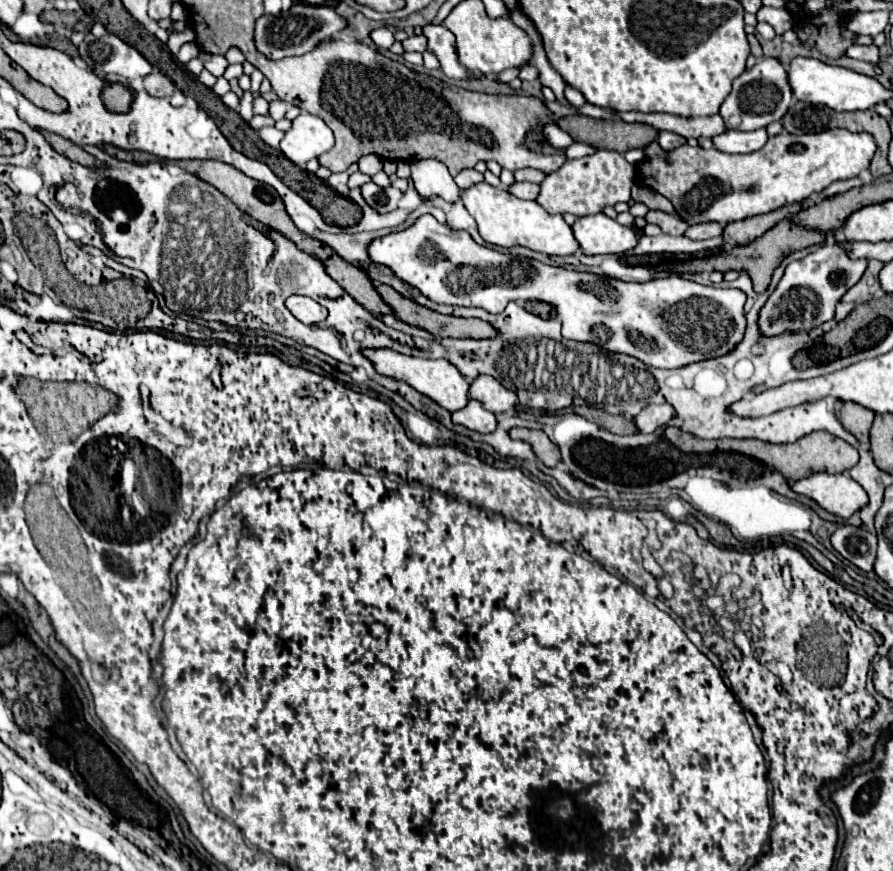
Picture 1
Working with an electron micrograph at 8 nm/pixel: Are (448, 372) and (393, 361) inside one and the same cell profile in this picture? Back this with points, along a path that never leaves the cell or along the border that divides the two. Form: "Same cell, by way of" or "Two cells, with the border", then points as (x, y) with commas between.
Same cell, by way of (447, 371)

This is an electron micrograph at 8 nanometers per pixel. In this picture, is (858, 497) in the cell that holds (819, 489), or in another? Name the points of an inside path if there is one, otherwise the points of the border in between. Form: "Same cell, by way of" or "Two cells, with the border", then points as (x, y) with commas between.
Same cell, by way of (838, 498)

